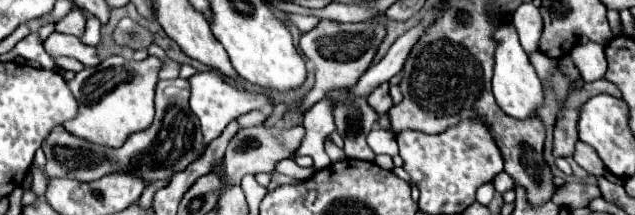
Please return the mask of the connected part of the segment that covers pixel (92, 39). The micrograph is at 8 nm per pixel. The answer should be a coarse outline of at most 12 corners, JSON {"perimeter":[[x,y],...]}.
{"perimeter":[[87,20],[85,34],[79,38],[87,46],[101,44],[101,24]]}

